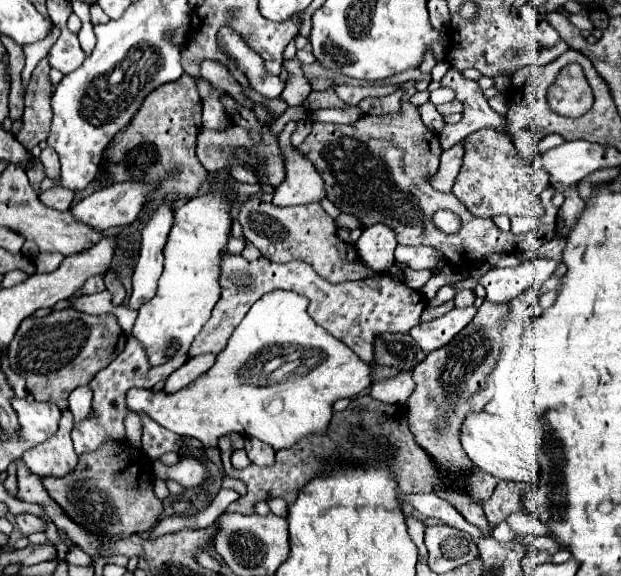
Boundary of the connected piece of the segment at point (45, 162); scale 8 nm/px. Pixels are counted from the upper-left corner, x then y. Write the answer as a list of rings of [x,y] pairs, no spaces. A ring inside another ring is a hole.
[[[49,146],[42,150],[40,161],[44,167],[45,174],[53,182],[58,182],[60,177],[60,162],[57,153]]]

